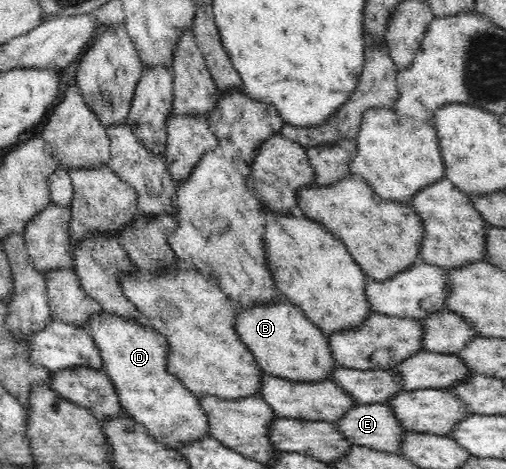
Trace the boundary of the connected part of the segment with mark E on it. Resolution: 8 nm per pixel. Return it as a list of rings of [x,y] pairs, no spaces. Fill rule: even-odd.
[[[381,403],[356,404],[335,422],[341,434],[351,443],[378,451],[396,453],[401,435],[408,432],[396,420],[389,405]]]

